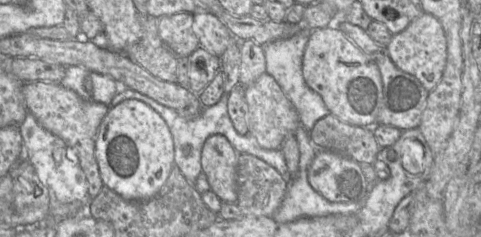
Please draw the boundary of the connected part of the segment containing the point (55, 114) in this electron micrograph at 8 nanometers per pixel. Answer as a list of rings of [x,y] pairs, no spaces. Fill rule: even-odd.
[[[26,82],[22,85],[22,93],[28,112],[36,118],[38,123],[63,140],[67,147],[76,150],[79,165],[82,167],[88,181],[90,200],[94,199],[104,185],[95,158],[96,138],[109,106],[93,100],[86,101],[75,91],[67,89],[57,82]]]

